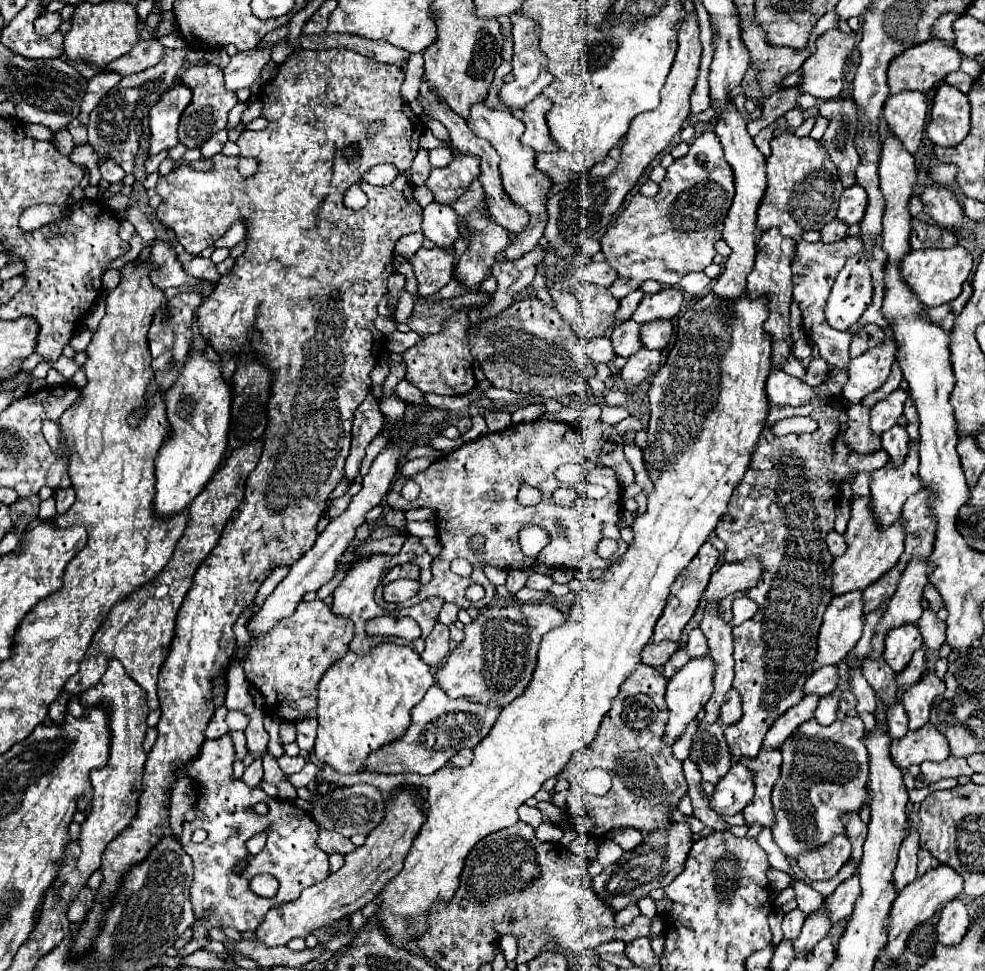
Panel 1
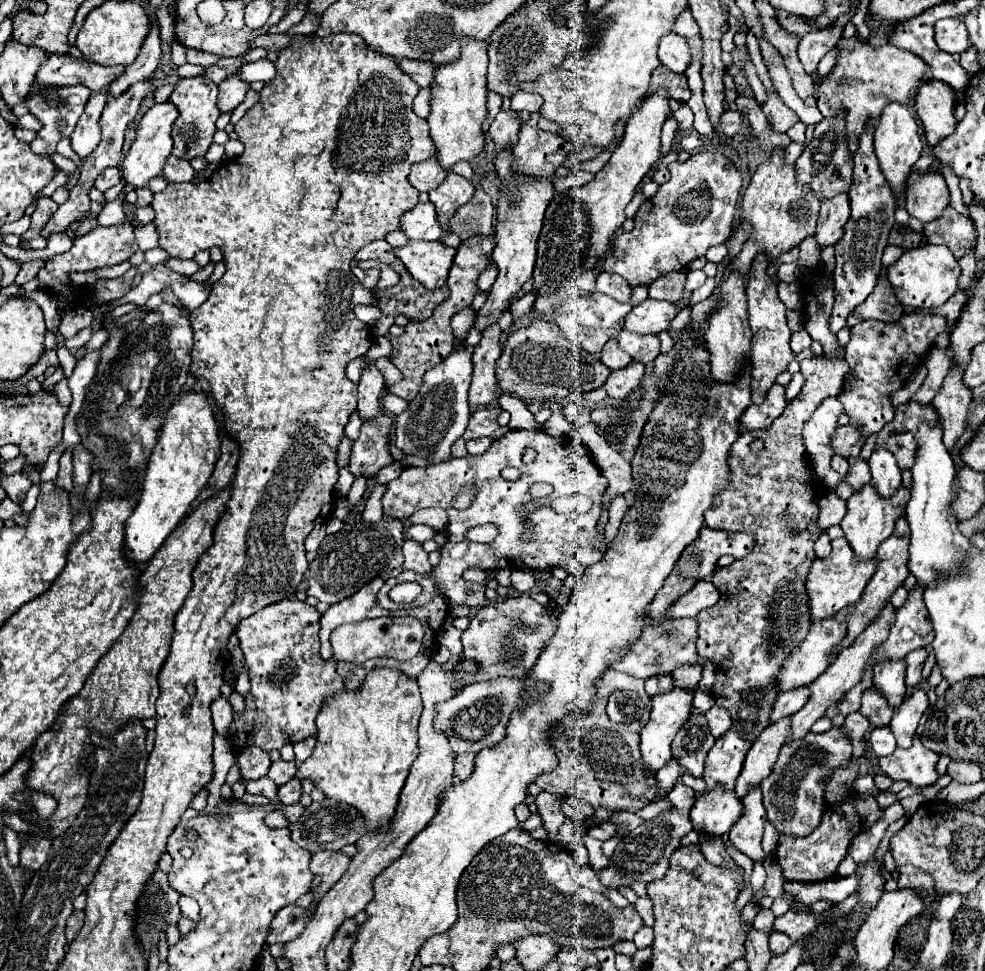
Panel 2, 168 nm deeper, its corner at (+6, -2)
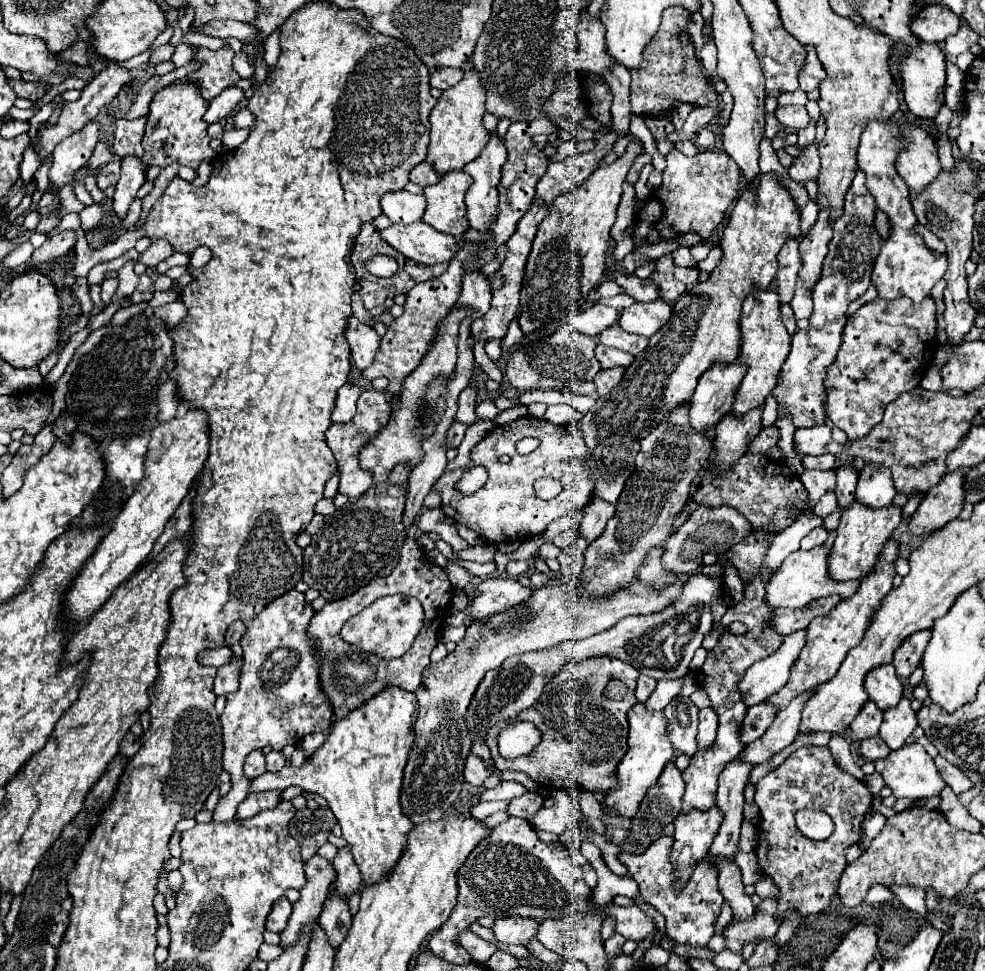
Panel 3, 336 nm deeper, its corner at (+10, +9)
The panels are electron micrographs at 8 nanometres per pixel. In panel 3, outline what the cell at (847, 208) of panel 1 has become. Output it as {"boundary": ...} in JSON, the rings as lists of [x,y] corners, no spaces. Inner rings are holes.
{"boundary":[[[820,211],[816,225],[812,227],[812,231],[808,233],[808,237],[804,237],[800,241],[800,257],[802,257],[802,269],[798,273],[798,277],[804,283],[806,291],[812,291],[812,287],[816,285],[816,281],[820,279],[820,271],[822,271],[822,261],[828,253],[828,243],[832,239],[832,227],[828,221],[828,215],[824,211]]]}

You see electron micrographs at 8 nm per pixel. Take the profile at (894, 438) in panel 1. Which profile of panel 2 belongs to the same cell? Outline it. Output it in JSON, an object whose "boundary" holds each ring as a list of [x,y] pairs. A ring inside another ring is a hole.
{"boundary":[[[880,448],[872,452],[868,462],[870,462],[870,472],[872,472],[872,482],[876,484],[876,490],[880,492],[880,496],[884,498],[892,496],[892,492],[902,482],[896,456],[890,450]]]}

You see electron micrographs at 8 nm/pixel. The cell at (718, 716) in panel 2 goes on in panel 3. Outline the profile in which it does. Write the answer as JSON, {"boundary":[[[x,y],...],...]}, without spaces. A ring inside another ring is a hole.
{"boundary":[[[710,707],[702,709],[702,711],[698,713],[698,717],[700,717],[700,725],[698,725],[698,737],[696,737],[696,741],[698,741],[698,751],[704,751],[704,749],[708,749],[708,747],[714,743],[714,739],[716,739],[718,721],[716,721],[716,713],[712,713]]]}

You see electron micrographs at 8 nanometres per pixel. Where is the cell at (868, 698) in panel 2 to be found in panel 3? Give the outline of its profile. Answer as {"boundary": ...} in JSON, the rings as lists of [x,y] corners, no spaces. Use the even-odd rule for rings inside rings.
{"boundary":[[[868,701],[864,705],[864,709],[860,711],[860,715],[856,717],[856,721],[852,721],[850,729],[858,741],[864,741],[864,739],[876,737],[880,725],[882,725],[882,711],[876,709],[876,705],[872,705],[872,701]]]}

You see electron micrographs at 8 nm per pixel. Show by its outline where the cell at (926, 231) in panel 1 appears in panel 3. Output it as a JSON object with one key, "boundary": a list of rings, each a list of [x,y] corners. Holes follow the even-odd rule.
{"boundary":[[[876,209],[874,211],[874,225],[876,225],[876,231],[878,231],[878,235],[882,237],[882,239],[886,239],[888,237],[888,233],[890,233],[890,229],[888,229],[888,219],[884,217],[884,213],[880,213],[880,209]]]}

